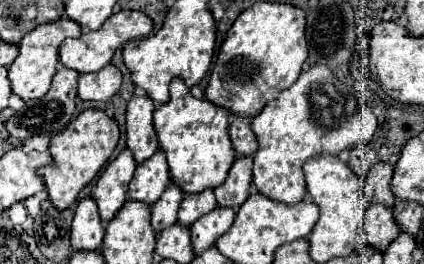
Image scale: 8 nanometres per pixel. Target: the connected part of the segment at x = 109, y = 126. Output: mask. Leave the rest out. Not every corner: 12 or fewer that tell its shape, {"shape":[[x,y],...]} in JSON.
{"shape":[[94,107],[52,137],[40,169],[66,209],[110,159],[118,121]]}

